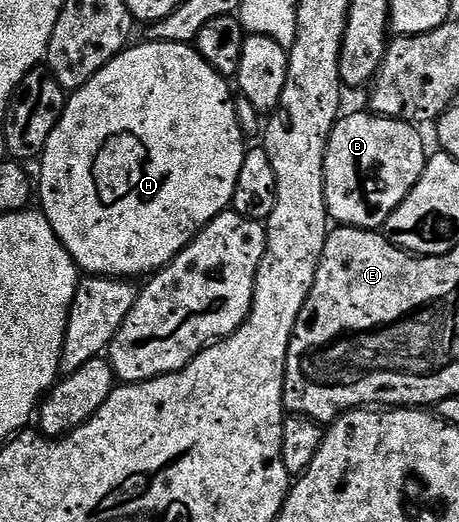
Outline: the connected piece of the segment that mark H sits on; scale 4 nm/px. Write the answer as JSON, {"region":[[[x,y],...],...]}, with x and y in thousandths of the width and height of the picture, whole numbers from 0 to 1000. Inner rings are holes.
{"region":[[[316,79],[305,84],[307,86],[296,86],[296,82],[283,84],[268,100],[255,103],[253,109],[244,109],[190,161],[157,172],[157,176],[148,180],[142,195],[142,211],[133,216],[129,236],[120,236],[120,251],[111,251],[111,259],[98,276],[98,287],[89,291],[85,303],[85,318],[89,316],[89,354],[85,347],[85,385],[89,377],[89,393],[85,391],[87,406],[98,410],[100,420],[111,427],[111,435],[129,458],[129,466],[137,466],[137,473],[146,473],[146,481],[155,489],[155,496],[168,506],[170,517],[185,527],[251,531],[257,534],[301,534],[298,531],[309,529],[307,533],[314,533],[318,527],[331,527],[340,523],[344,515],[357,515],[359,510],[375,504],[464,421],[505,395],[508,375],[512,374],[512,351],[521,351],[521,326],[529,322],[529,305],[538,291],[534,262],[525,257],[525,232],[516,226],[516,201],[508,195],[510,172],[503,169],[501,157],[492,153],[492,149],[479,148],[479,144],[436,109],[418,84],[392,86],[390,82],[355,82],[353,79]]]}

